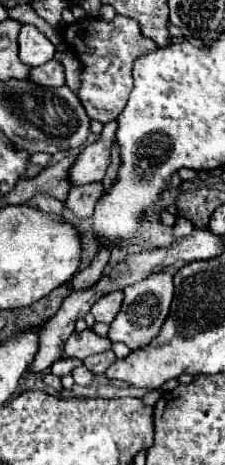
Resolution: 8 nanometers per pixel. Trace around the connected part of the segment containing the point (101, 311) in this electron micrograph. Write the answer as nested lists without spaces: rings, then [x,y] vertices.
[[[114,291],[114,293],[108,293],[108,295],[100,297],[92,305],[92,315],[94,315],[96,321],[108,325],[118,315],[120,307],[122,307],[122,291]]]

